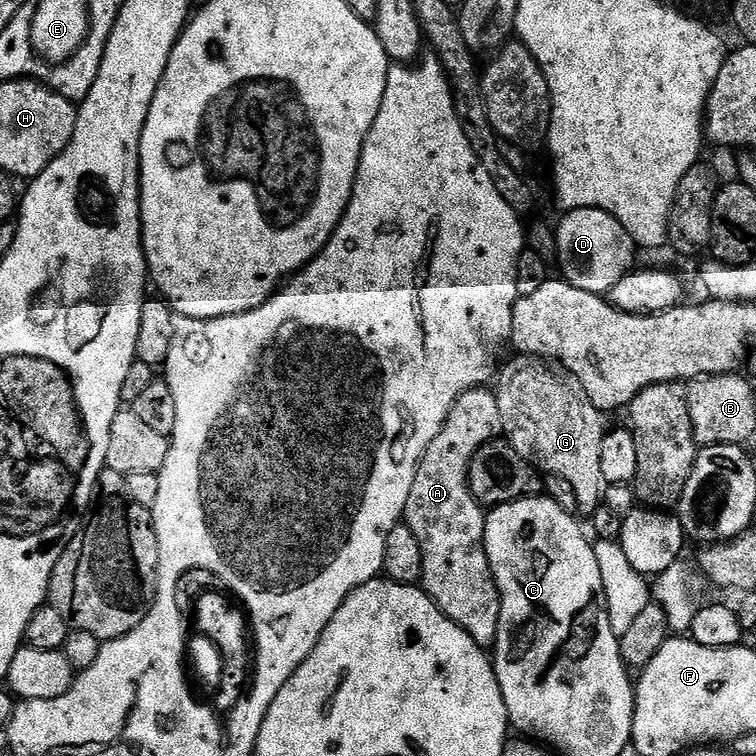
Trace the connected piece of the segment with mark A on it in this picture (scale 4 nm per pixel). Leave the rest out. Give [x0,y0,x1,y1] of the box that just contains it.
[403,387,503,650]

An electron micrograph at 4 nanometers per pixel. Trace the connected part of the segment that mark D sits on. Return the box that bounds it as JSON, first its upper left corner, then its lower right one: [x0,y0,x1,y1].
[555,207,635,294]

